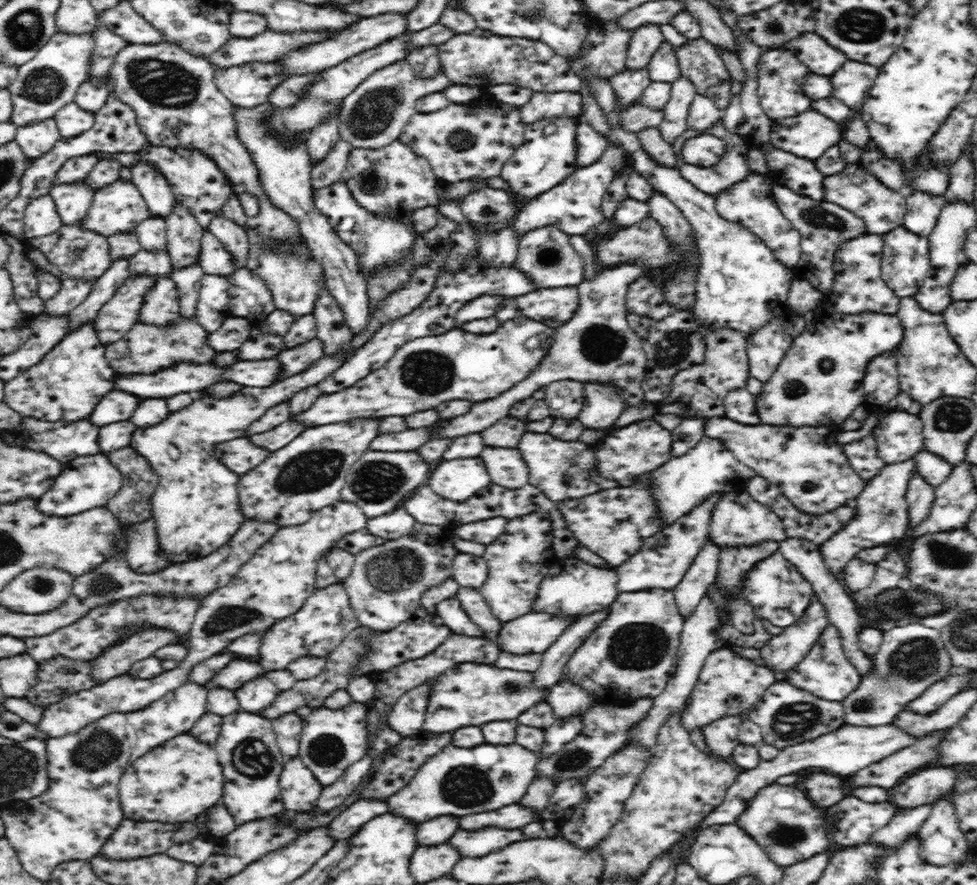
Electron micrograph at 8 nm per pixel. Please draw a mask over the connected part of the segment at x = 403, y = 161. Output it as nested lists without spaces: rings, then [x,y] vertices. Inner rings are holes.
[[[398,139],[376,150],[353,148],[341,180],[364,209],[374,215],[396,218],[396,221],[404,222],[405,225],[411,224],[414,210],[436,207],[438,202],[437,186],[440,180],[434,174],[431,164]]]

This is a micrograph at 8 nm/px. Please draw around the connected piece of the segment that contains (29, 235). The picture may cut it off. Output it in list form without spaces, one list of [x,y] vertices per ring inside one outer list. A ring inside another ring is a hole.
[[[49,194],[35,198],[26,207],[22,221],[24,242],[27,242],[28,245],[34,238],[58,232],[60,226],[63,225],[55,202]]]

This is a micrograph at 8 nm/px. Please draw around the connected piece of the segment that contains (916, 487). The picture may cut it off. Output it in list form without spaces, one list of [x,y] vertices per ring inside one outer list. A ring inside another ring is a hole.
[[[918,471],[913,472],[907,485],[905,497],[911,521],[909,530],[912,530],[916,525],[922,524],[930,516],[935,490]]]

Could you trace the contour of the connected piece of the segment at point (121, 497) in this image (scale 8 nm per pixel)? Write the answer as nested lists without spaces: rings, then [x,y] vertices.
[[[127,446],[106,454],[120,472],[123,478],[120,490],[106,504],[105,507],[114,514],[122,526],[146,522],[153,517],[151,511],[151,496],[159,483],[157,472],[151,467],[151,464],[134,450],[132,446]]]

